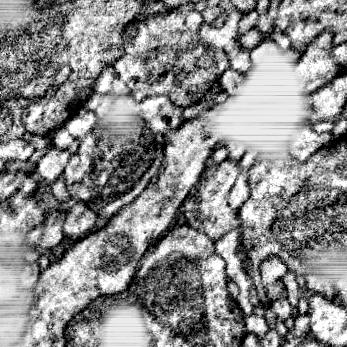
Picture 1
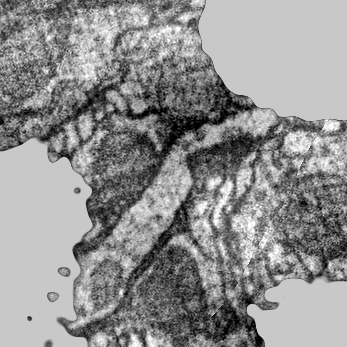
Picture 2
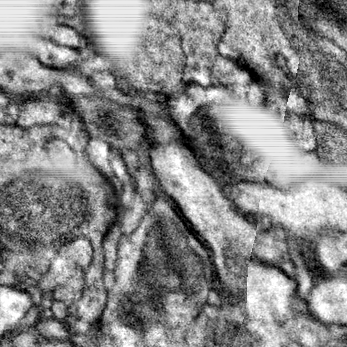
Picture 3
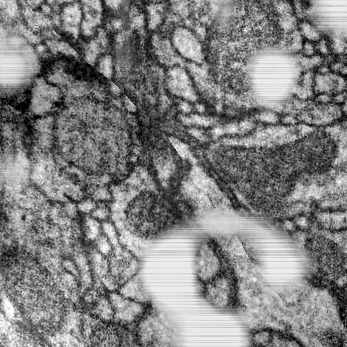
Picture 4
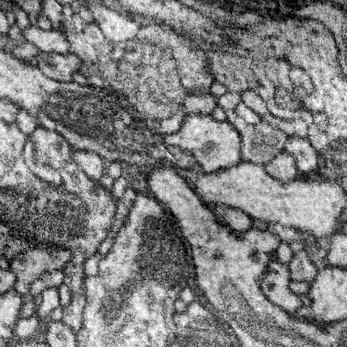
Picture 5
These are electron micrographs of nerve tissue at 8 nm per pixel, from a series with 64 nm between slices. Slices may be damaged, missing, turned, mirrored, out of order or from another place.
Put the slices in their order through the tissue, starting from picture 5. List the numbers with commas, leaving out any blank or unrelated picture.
5, 4, 3, 2, 1

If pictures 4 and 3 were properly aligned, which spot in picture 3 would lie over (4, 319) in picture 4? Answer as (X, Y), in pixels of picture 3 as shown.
(339, 46)

